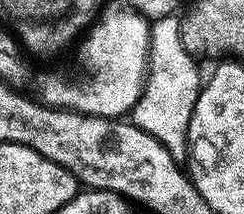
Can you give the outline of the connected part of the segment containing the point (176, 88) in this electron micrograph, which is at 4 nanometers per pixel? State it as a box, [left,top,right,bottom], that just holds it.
[129,16,203,162]

